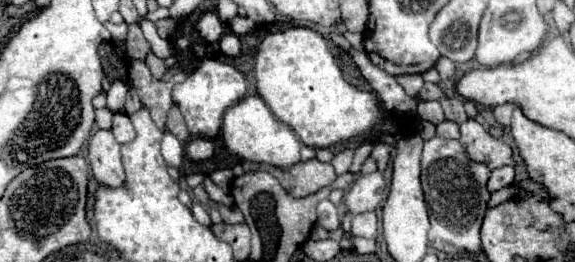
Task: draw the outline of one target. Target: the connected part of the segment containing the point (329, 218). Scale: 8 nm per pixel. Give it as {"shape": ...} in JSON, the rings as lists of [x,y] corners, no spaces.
{"shape":[[[323,200],[323,202],[319,202],[319,206],[317,206],[317,214],[319,214],[319,218],[317,218],[317,224],[319,226],[323,226],[325,230],[337,230],[339,228],[339,216],[337,216],[337,208],[329,202],[329,200]]]}

